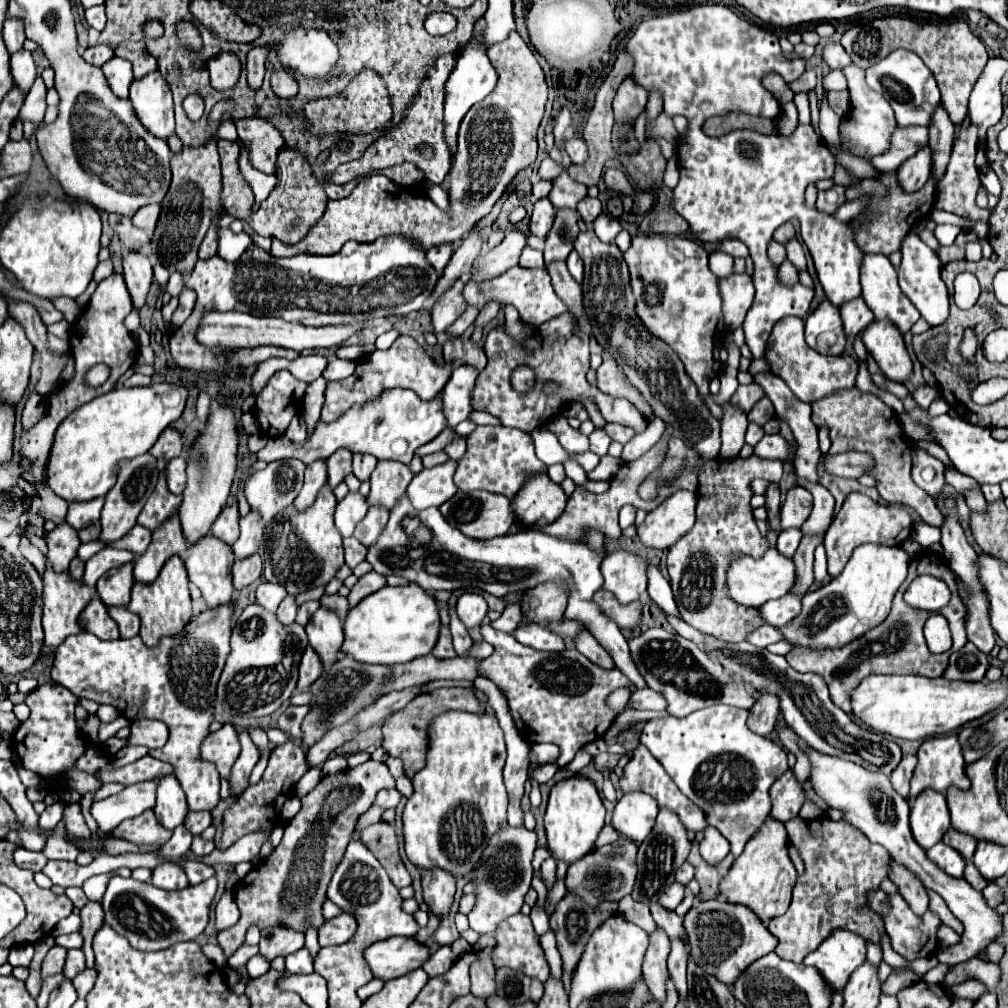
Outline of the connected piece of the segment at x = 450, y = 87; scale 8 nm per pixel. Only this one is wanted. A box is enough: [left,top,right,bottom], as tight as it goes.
[445,42,499,154]

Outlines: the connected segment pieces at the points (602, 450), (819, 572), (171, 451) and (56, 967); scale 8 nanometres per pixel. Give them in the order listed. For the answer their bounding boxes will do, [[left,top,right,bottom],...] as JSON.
[[589,430,611,456],[813,546,827,582],[149,428,181,460],[41,946,67,980]]

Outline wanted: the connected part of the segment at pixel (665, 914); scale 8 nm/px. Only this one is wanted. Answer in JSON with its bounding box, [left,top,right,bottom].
[649,902,687,942]

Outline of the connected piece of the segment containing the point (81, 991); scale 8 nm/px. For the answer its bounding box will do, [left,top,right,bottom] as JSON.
[73,968,97,996]

